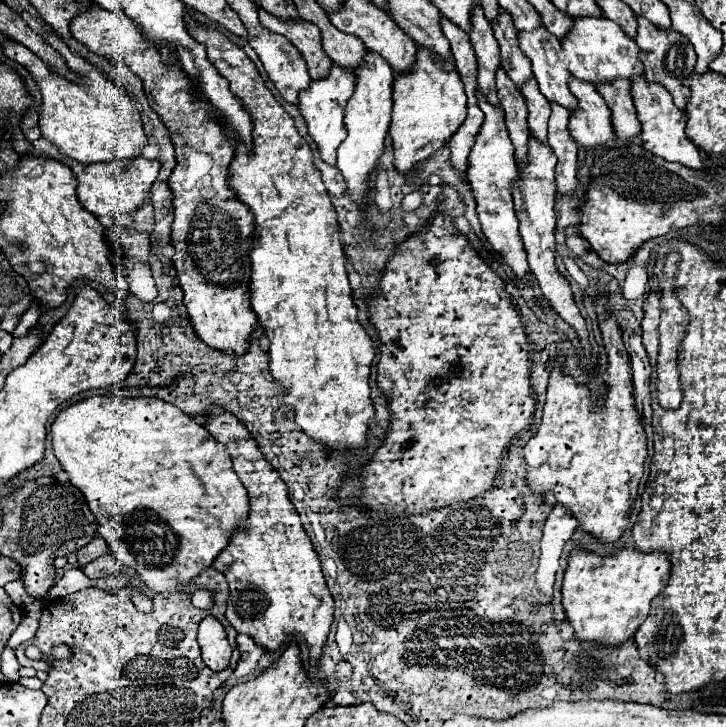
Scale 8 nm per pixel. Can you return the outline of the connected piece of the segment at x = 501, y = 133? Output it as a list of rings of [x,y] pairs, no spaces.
[[[478,92],[480,98],[480,108],[484,112],[484,124],[476,136],[476,142],[472,146],[472,152],[468,156],[468,182],[474,192],[476,204],[478,204],[478,218],[482,224],[482,232],[490,246],[502,256],[502,260],[514,270],[514,274],[522,280],[528,282],[530,266],[526,260],[526,252],[522,246],[522,238],[518,234],[520,220],[514,210],[512,202],[512,188],[518,182],[518,166],[514,160],[514,146],[508,138],[508,130],[504,124],[504,114],[498,108],[490,108],[486,100],[482,100],[482,94]]]

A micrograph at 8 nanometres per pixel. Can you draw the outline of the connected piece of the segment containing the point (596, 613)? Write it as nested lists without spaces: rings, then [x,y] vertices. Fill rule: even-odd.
[[[626,546],[614,556],[596,556],[576,548],[570,554],[562,584],[562,606],[566,620],[572,624],[576,638],[584,642],[598,642],[600,650],[620,648],[634,638],[638,626],[650,612],[650,602],[668,584],[670,558],[662,552],[636,552]]]

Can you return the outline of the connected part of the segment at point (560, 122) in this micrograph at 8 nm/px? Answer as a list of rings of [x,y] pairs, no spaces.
[[[552,104],[552,116],[548,122],[548,144],[558,158],[556,184],[560,194],[572,194],[578,188],[578,144],[574,144],[570,136],[568,120],[570,112],[566,112],[566,108],[558,108],[558,104]]]

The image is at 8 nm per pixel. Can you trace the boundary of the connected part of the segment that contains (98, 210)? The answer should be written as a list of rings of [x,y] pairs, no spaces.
[[[138,156],[138,160],[134,160],[134,164],[126,168],[126,172],[118,172],[116,166],[118,164],[90,164],[90,166],[84,166],[84,170],[76,176],[78,178],[76,194],[78,194],[80,204],[98,218],[102,216],[112,218],[118,214],[138,212],[144,200],[148,200],[150,186],[156,180],[158,170],[160,170],[160,162],[146,160],[144,156]]]

